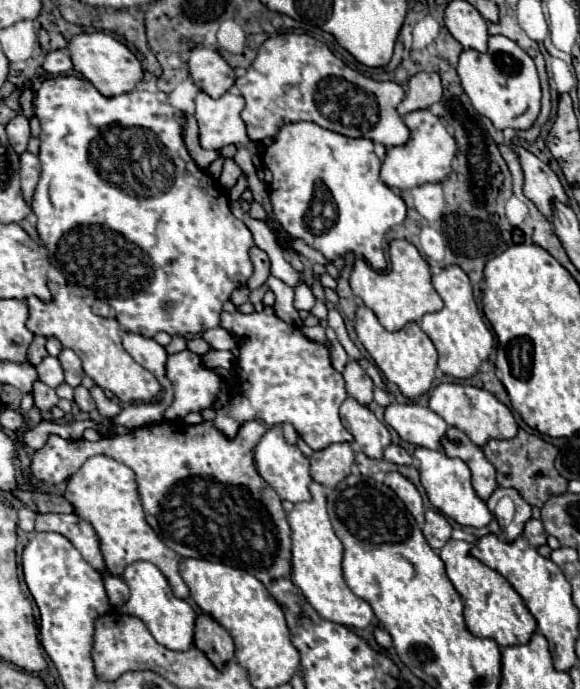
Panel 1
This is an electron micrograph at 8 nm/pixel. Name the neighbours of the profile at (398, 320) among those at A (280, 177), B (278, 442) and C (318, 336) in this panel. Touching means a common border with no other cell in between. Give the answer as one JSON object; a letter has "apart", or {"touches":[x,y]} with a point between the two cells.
{"A":{"touches":[372,266]},"B":"apart","C":"apart"}

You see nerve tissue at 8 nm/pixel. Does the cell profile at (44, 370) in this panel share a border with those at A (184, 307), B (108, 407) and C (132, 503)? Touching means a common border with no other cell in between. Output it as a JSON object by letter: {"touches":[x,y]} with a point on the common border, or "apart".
{"A":"apart","B":"apart","C":"apart"}

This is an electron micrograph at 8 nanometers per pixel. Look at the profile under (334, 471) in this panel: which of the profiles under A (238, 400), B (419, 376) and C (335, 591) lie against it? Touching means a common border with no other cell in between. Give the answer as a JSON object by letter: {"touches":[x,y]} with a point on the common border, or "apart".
{"A":{"touches":[333,444]},"B":"apart","C":{"touches":[320,483]}}

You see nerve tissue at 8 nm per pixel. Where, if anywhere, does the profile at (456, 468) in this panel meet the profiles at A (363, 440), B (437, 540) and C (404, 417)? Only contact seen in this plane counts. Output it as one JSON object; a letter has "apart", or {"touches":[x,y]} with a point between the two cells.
{"A":"apart","B":{"touches":[443,514]},"C":{"touches":[426,447]}}

